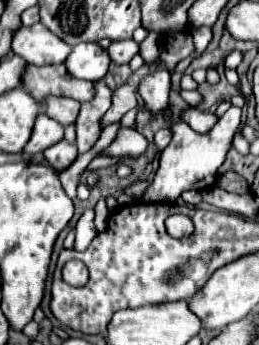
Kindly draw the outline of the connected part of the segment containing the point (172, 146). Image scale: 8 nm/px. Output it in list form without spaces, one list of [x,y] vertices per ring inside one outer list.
[[[232,106],[218,122],[216,126],[206,132],[198,134],[194,132],[186,122],[176,122],[172,130],[172,142],[162,150],[156,178],[144,192],[144,202],[174,202],[184,190],[208,190],[216,184],[218,168],[224,164],[226,154],[232,146],[232,136],[240,126],[240,108]]]

